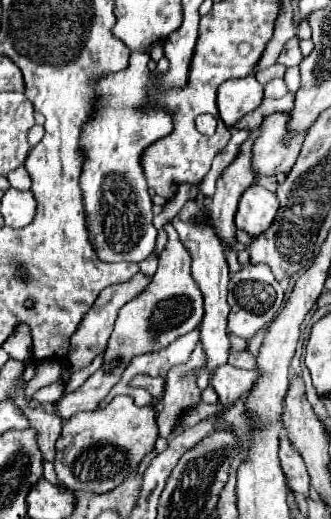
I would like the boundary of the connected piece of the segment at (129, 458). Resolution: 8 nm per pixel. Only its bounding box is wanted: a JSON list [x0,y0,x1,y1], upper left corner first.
[55,395,157,491]

